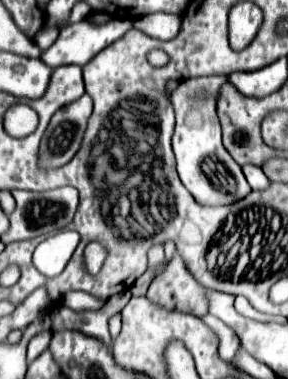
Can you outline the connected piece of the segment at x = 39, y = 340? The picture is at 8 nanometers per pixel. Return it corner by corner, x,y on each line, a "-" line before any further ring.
43,331
33,337
28,344
27,347
27,361
30,363
35,360
43,351
45,351
51,341
52,332
51,331

